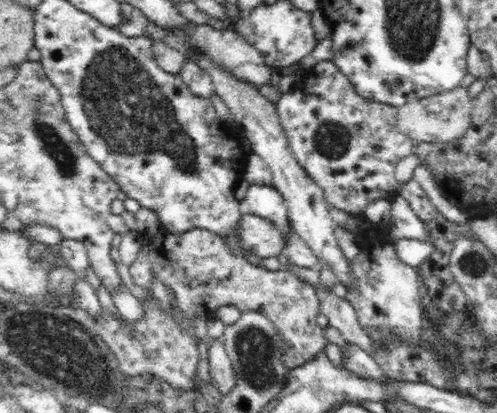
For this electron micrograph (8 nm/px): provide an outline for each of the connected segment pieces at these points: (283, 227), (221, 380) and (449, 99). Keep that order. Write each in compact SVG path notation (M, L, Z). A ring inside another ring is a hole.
M250 185L241 200L244 215L258 215L270 223L276 223L287 241L289 218L283 196L273 185Z
M206 339L208 345L209 374L211 384L223 395L230 394L236 384L232 362L225 352L222 339Z
M458 86L449 91L430 95L424 99L414 99L399 107L397 128L408 135L414 143L441 143L461 139L472 124L473 99L468 95L467 88Z

